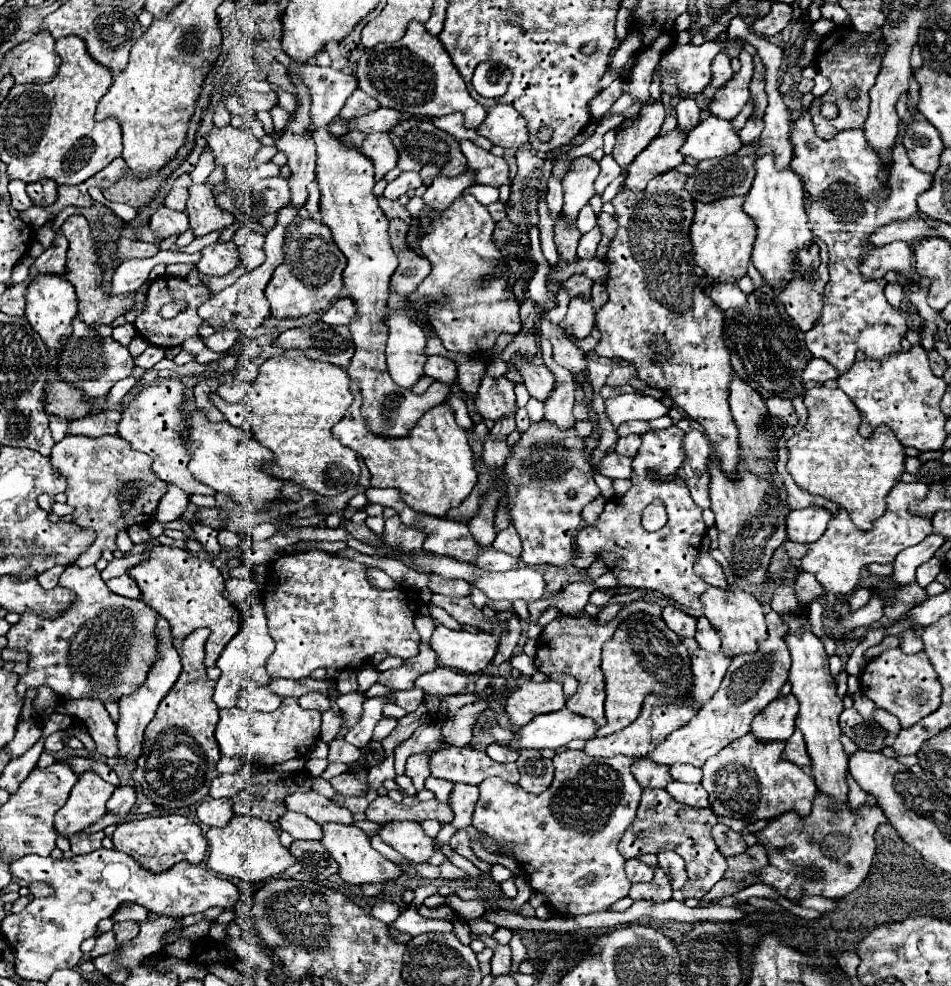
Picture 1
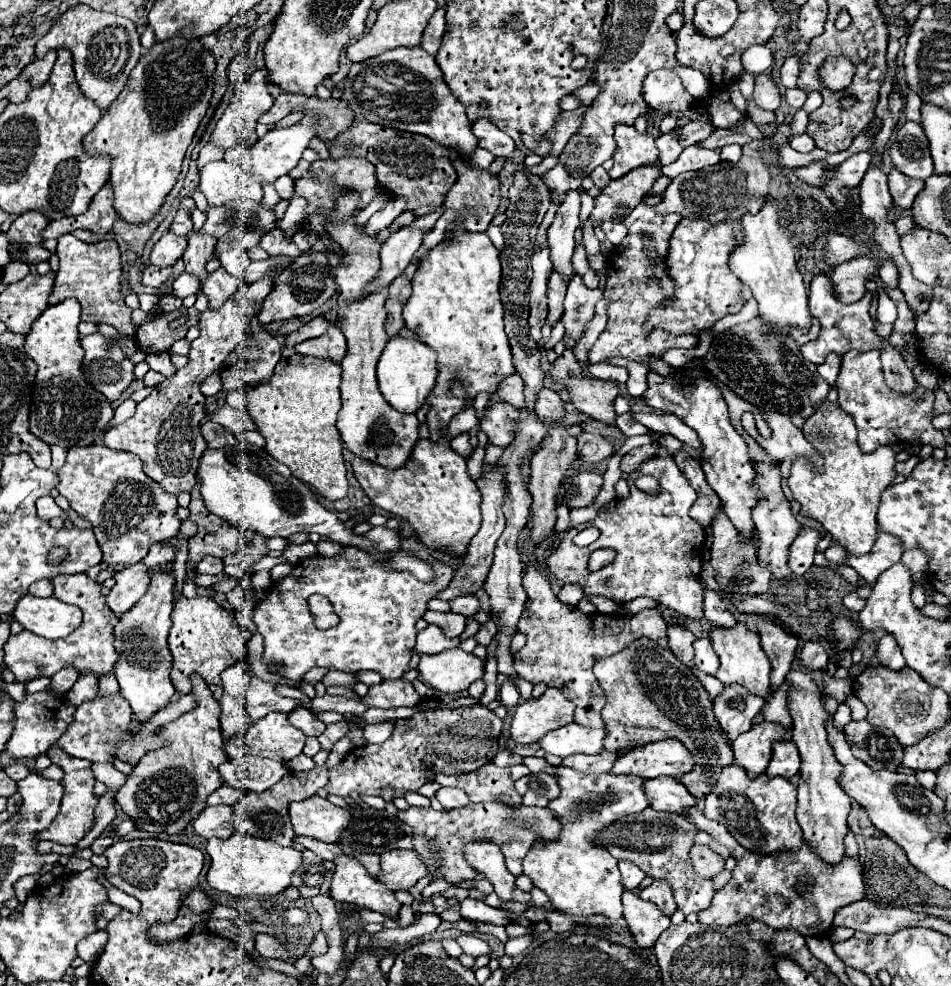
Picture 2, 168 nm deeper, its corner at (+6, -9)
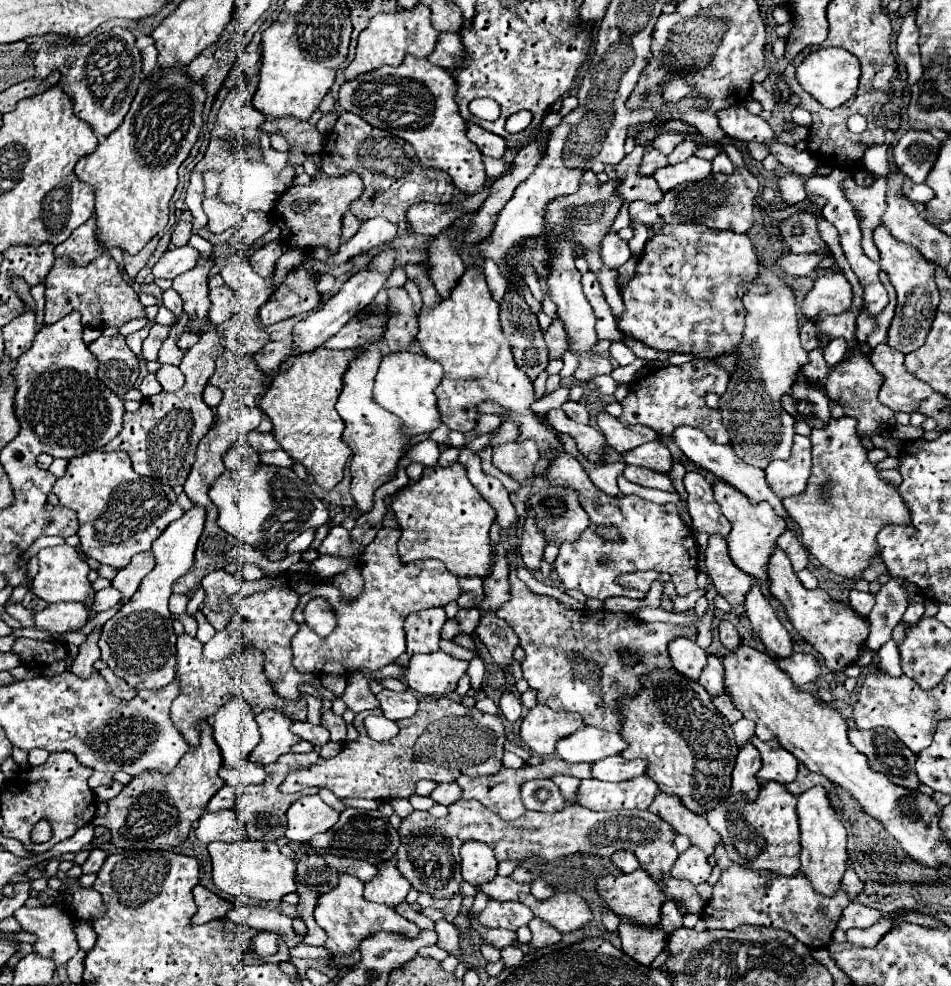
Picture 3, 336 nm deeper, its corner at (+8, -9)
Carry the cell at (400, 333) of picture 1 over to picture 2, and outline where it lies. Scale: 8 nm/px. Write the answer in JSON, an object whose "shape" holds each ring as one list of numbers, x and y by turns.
{"shape":[[395,336,387,342,379,364,377,364,377,380,381,394,385,400,399,412,417,412,417,408,425,402,425,398,433,392,437,380,437,360,435,352,427,348,421,340]]}

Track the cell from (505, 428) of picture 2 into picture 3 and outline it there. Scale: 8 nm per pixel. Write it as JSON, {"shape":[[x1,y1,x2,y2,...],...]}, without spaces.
{"shape":[[525,440,521,444,507,442,493,448,493,466,499,468,503,474,511,476,519,484,533,478,533,468,539,460,537,444]]}

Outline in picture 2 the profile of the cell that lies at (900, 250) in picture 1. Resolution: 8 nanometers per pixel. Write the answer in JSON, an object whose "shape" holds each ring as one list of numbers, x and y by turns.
{"shape":[[859,256,855,260,835,266,833,270,827,270,827,274,831,276,831,284,839,300,849,304,857,302,867,292,865,284,869,282,869,278,875,276,879,266,881,260,875,260,871,256]]}

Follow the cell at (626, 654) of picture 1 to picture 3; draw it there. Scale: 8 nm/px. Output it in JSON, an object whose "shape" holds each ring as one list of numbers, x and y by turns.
{"shape":[[657,670,643,678,643,692,631,698,623,698,619,702,623,712,623,736,629,742,629,748,621,752,625,760,641,758,647,762,645,774,653,778,659,786,659,792,679,796,681,804,695,814,707,814,713,810,729,792,731,772,735,768,735,758,739,754,739,746,735,744,733,728,725,716,715,710,711,696,701,688,699,682,685,680,679,672,673,670]]}

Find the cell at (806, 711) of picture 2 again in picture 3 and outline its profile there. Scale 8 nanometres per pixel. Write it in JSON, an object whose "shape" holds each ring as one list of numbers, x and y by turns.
{"shape":[[821,786,811,788,799,796,797,814,801,824,801,872,811,880,815,892,823,896,833,896,839,890,841,878,847,870,845,826,841,824,837,812,831,808,827,792]]}

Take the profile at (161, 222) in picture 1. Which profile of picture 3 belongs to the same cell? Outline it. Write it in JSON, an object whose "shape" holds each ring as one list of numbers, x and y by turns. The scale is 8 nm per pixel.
{"shape":[[181,246,167,250,161,260,153,266,153,276,155,278,169,278,173,280,175,276,191,270,199,260,199,252,191,246]]}

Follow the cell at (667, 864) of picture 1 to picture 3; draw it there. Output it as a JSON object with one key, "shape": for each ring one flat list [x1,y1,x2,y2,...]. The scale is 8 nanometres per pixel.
{"shape":[[673,902,665,904,665,908,661,908,661,926,665,928,667,934,671,934,683,926,683,916,679,914,679,910]]}

